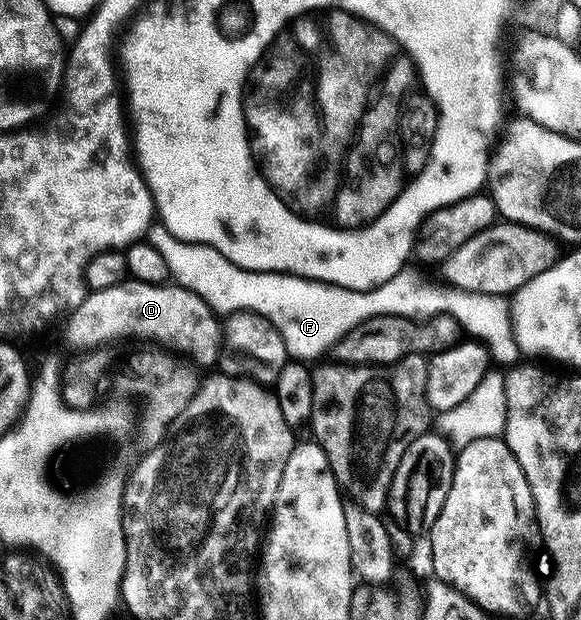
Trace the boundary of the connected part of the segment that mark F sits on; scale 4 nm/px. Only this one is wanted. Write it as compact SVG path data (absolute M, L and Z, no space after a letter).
M162 222L152 223L145 233L146 239L165 258L170 279L178 287L187 288L197 294L216 314L230 314L233 312L252 312L268 320L281 334L287 347L288 357L299 362L312 362L322 352L326 353L332 345L353 326L365 322L374 316L410 316L412 318L430 318L446 314L454 318L468 337L474 338L484 345L490 359L504 360L507 366L514 365L515 359L520 359L519 343L515 337L515 327L511 324L511 300L506 296L493 294L477 294L476 292L462 292L459 288L442 286L435 288L429 284L418 284L413 277L400 274L389 282L380 284L378 288L370 288L368 292L358 292L342 288L336 284L322 284L319 280L307 280L303 276L290 276L287 272L251 272L247 268L237 266L225 258L209 244L190 244L188 240L177 238Z

